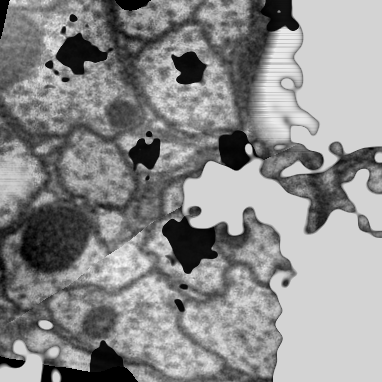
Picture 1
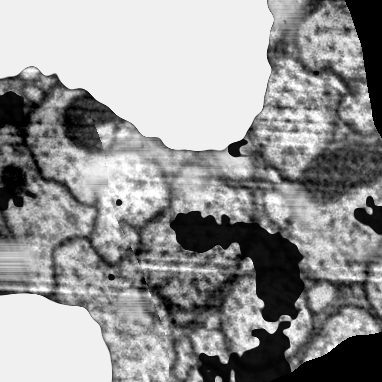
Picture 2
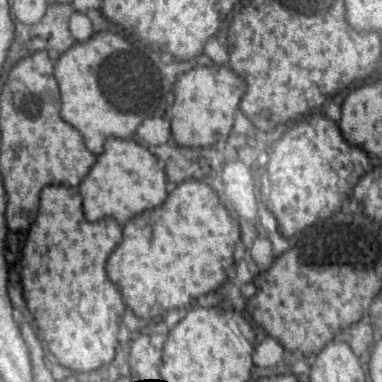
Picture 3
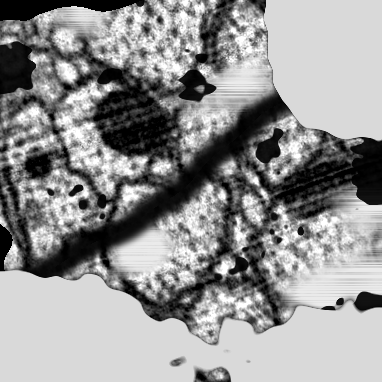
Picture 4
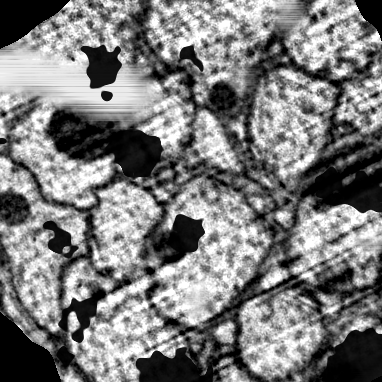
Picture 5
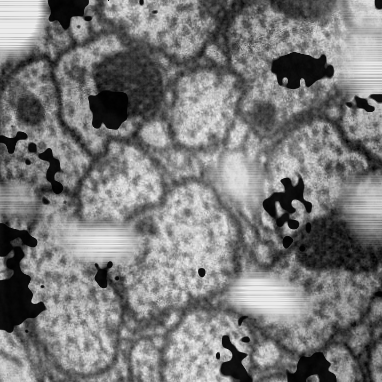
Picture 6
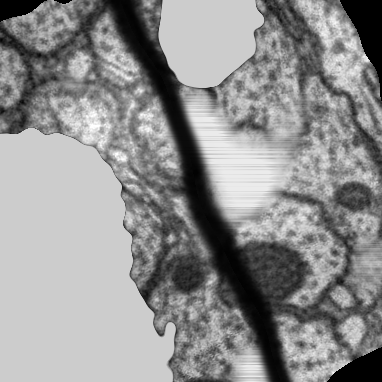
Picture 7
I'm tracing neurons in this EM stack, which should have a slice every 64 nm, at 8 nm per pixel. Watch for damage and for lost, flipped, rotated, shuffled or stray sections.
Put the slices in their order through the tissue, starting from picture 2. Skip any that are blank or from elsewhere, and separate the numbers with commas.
2, 4, 3, 6, 7, 1, 5

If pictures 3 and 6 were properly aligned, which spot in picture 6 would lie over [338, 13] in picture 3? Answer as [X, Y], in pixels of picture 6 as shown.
[338, 13]

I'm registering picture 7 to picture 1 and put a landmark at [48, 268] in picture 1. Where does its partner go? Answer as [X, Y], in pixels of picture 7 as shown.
[294, 254]

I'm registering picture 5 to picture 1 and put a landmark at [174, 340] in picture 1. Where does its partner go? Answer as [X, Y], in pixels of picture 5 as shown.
[48, 272]

